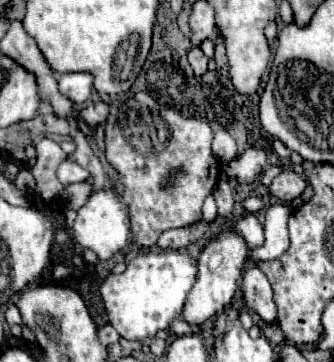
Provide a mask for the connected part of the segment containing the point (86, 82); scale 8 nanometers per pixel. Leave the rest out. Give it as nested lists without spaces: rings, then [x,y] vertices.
[[[64,73],[58,77],[58,89],[74,103],[84,103],[92,95],[90,73]]]

